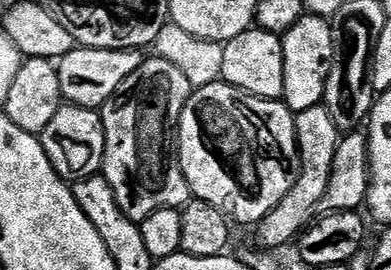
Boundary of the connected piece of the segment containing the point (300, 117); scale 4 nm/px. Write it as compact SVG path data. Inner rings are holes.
M326 106L301 110L295 117L295 133L299 143L301 171L299 181L283 201L266 218L259 221L257 231L264 249L278 250L287 243L298 241L301 233L316 219L334 171L335 155L339 150L341 133ZM315 211L317 213L315 213Z

